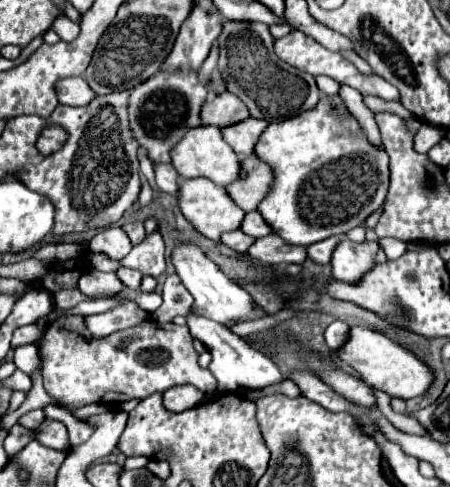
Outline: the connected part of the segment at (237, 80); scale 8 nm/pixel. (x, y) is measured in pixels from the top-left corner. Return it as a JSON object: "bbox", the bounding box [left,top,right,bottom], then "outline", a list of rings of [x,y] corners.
{"bbox":[218,21,320,121],"outline":[[[226,21],[224,31],[218,37],[218,45],[220,45],[218,73],[224,77],[228,91],[246,103],[252,117],[284,121],[306,109],[312,109],[318,103],[320,91],[314,77],[308,73],[302,75],[300,71],[292,69],[290,65],[276,57],[274,39],[268,31],[268,25]]]}

